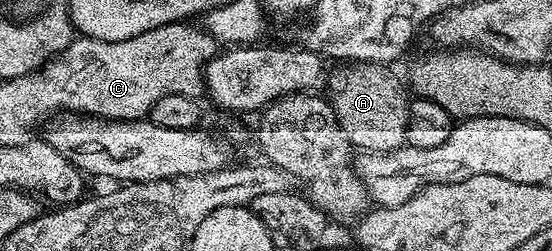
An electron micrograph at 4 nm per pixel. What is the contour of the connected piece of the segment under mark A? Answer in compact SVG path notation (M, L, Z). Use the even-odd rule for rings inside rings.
M350 62L342 67L341 75L328 83L327 90L333 93L333 112L350 144L358 151L371 154L391 152L406 145L405 133L411 101L406 83L402 79L401 83L389 71L392 70L389 66L380 62Z

